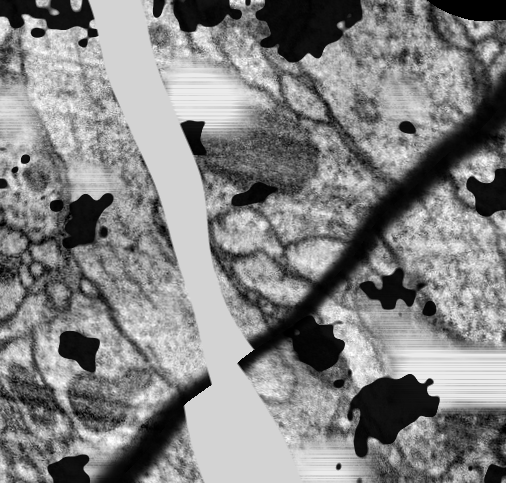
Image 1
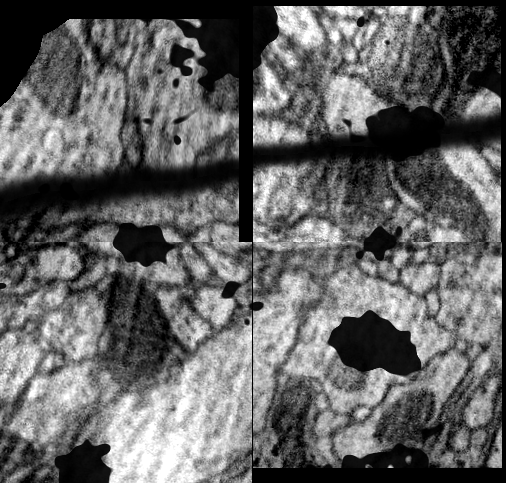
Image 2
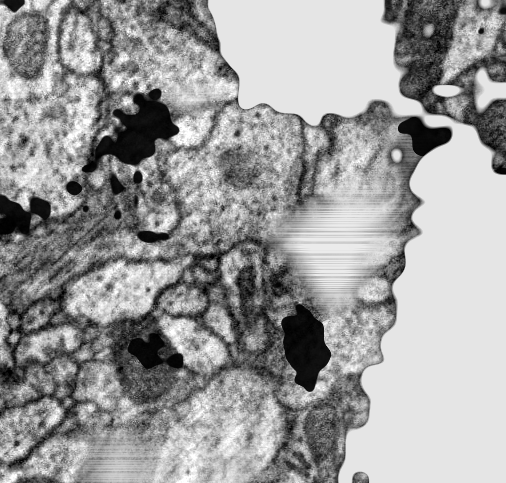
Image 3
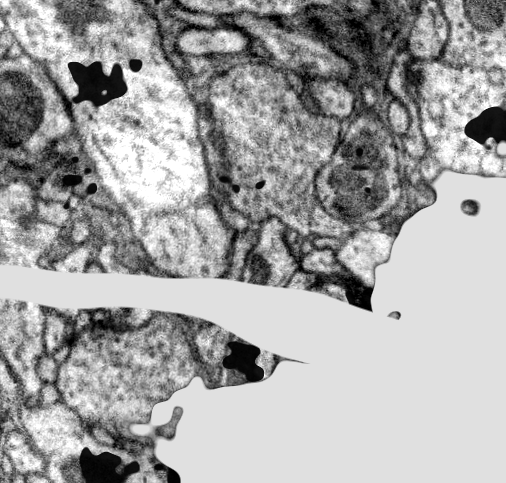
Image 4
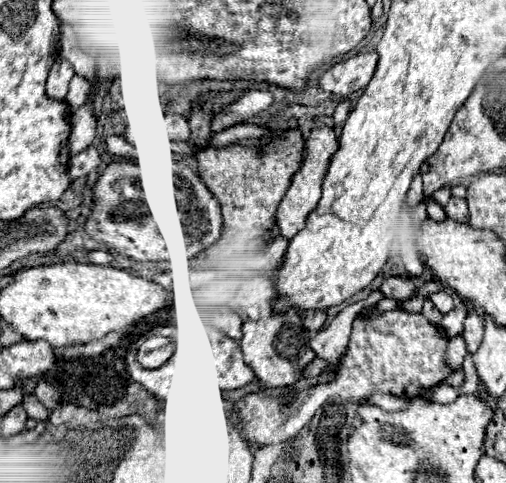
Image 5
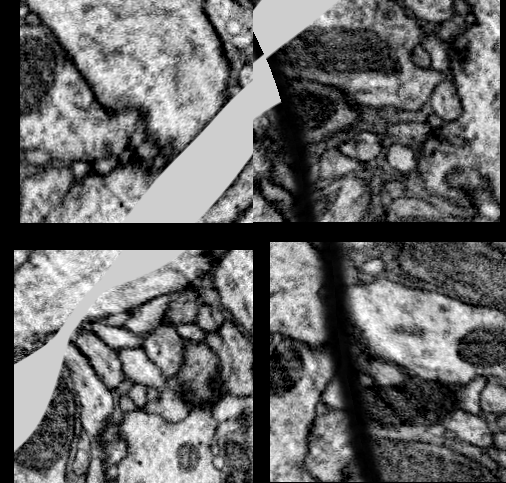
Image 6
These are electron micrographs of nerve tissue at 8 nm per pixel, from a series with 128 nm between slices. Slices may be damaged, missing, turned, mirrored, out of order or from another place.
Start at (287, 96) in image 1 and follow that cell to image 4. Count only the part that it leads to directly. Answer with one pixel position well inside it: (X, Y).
(334, 99)

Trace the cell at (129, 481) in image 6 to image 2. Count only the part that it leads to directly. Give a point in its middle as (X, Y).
(407, 413)

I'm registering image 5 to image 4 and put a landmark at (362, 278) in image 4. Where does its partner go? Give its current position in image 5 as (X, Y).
(139, 321)

